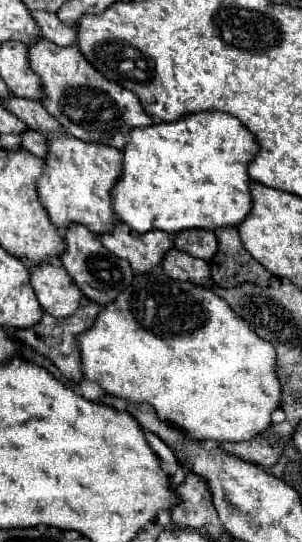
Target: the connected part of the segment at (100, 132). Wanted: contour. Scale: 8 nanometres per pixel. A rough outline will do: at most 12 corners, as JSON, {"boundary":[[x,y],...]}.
{"boundary":[[28,45],[42,103],[66,133],[124,147],[152,125],[138,97],[78,51]]}

